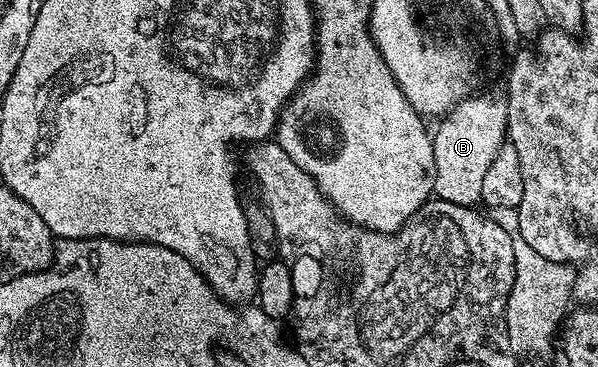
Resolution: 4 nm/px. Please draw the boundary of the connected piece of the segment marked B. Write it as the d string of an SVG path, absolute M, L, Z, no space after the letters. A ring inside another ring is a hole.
M498 91L476 96L463 99L449 114L443 116L432 135L435 198L461 207L475 206L481 202L484 176L507 138L505 94Z

